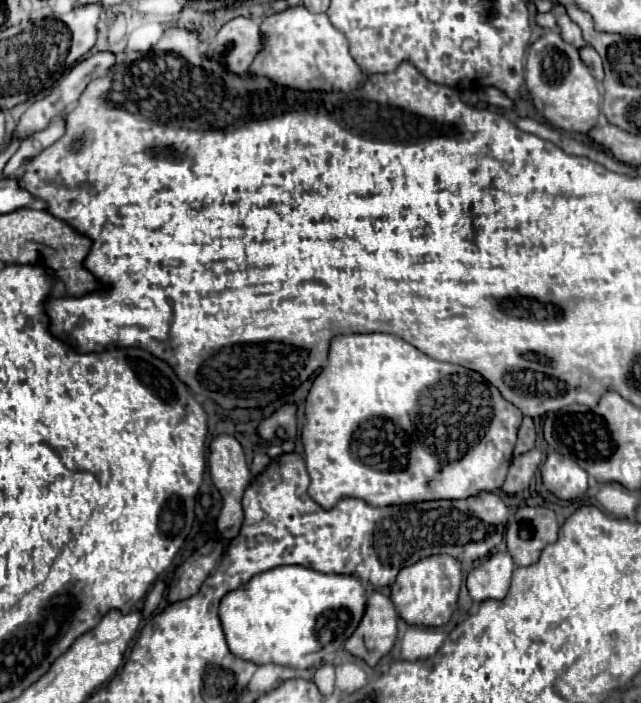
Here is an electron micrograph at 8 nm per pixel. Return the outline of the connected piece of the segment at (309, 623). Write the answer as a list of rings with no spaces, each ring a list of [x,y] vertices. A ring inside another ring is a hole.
[[[283,565],[255,575],[237,591],[229,591],[219,603],[219,619],[223,623],[229,651],[239,659],[255,665],[285,665],[307,669],[323,661],[327,653],[337,651],[357,629],[365,613],[365,587],[357,577],[327,575],[301,565]]]

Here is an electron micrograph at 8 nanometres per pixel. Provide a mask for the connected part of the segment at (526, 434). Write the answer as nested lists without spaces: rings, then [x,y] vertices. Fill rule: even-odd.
[[[525,417],[521,427],[519,427],[519,437],[517,437],[517,445],[515,445],[515,455],[521,455],[529,449],[535,447],[535,425],[531,417]]]

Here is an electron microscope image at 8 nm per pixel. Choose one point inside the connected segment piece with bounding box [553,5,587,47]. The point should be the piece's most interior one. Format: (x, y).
(570, 32)

